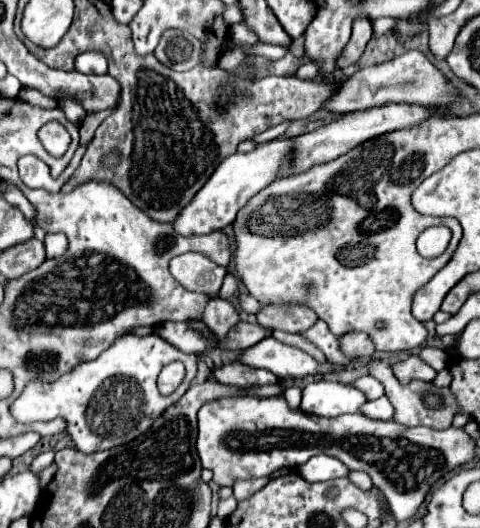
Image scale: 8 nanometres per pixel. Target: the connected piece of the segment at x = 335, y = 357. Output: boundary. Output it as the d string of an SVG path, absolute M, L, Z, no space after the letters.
M319 320L313 328L309 328L307 332L301 332L303 338L307 338L309 342L313 342L323 354L325 358L331 362L331 364L341 364L341 366L347 366L347 364L353 364L353 360L345 358L337 346L337 336L329 332L327 324L323 320Z

